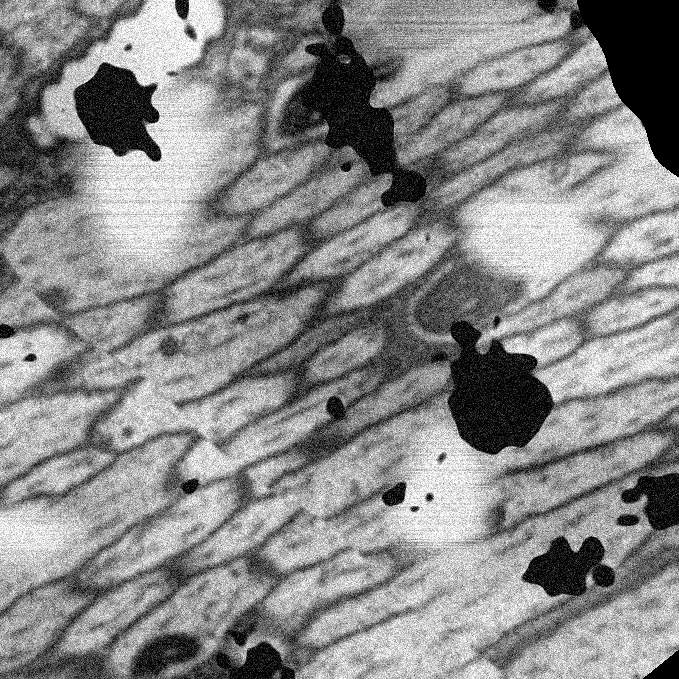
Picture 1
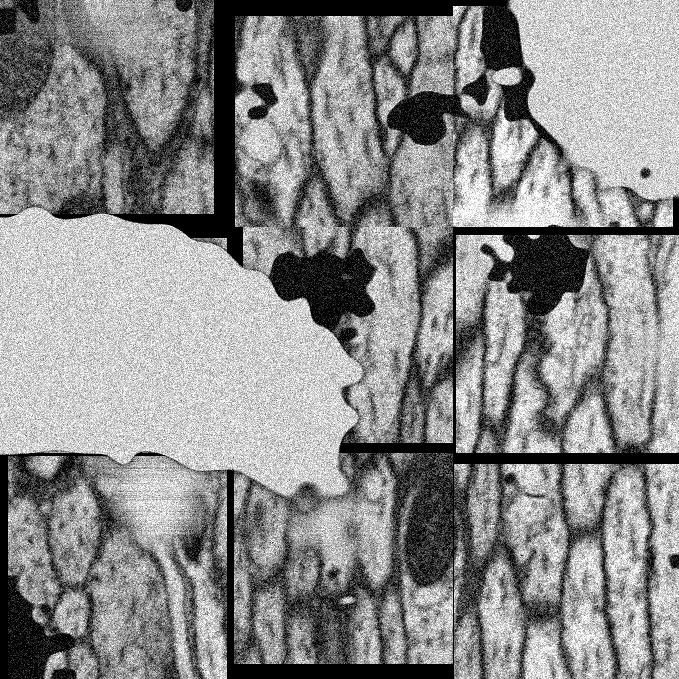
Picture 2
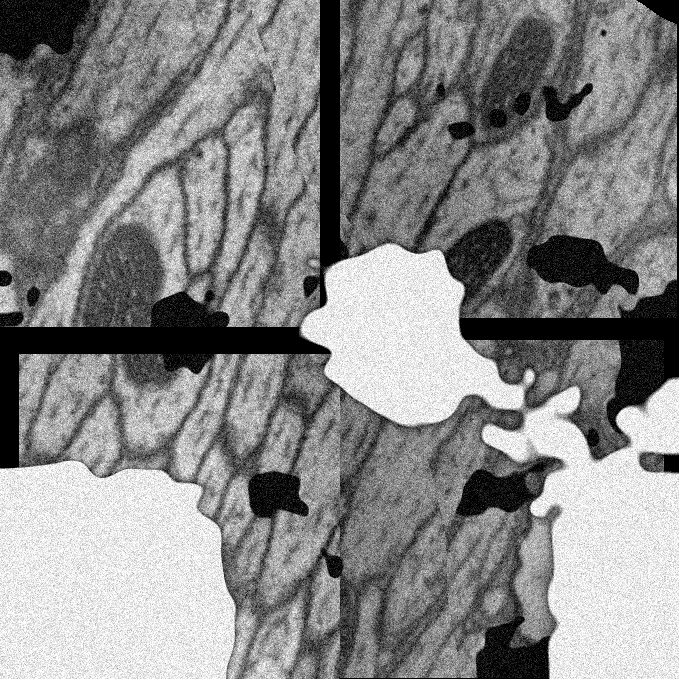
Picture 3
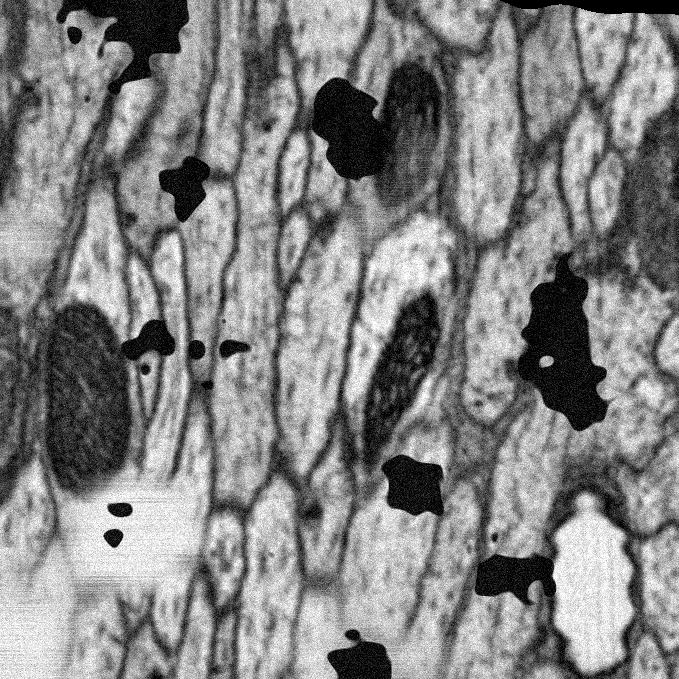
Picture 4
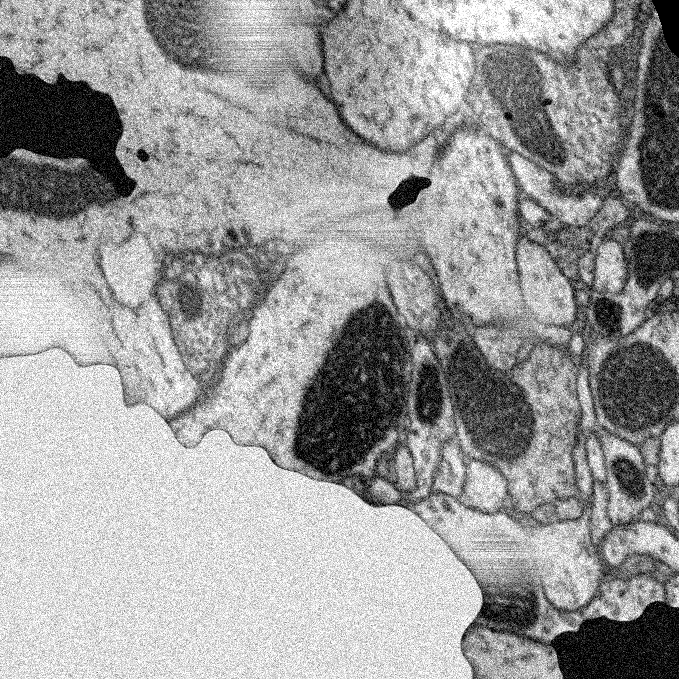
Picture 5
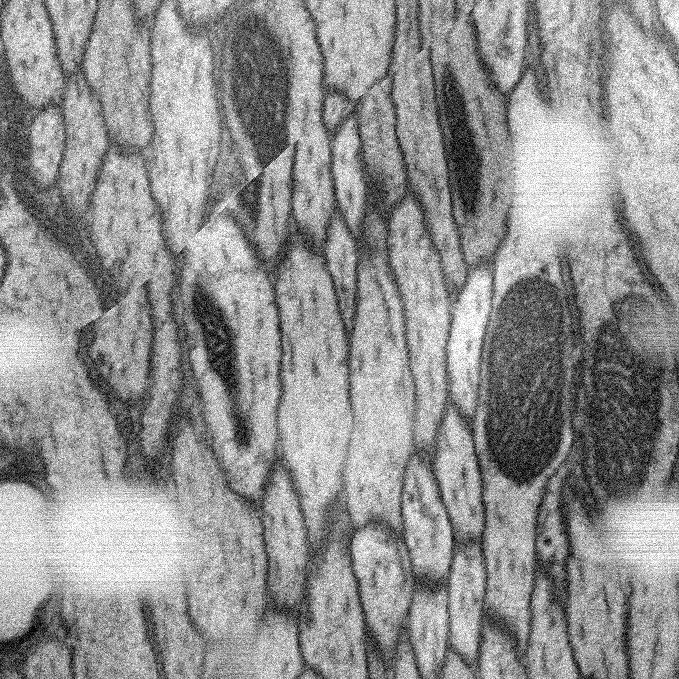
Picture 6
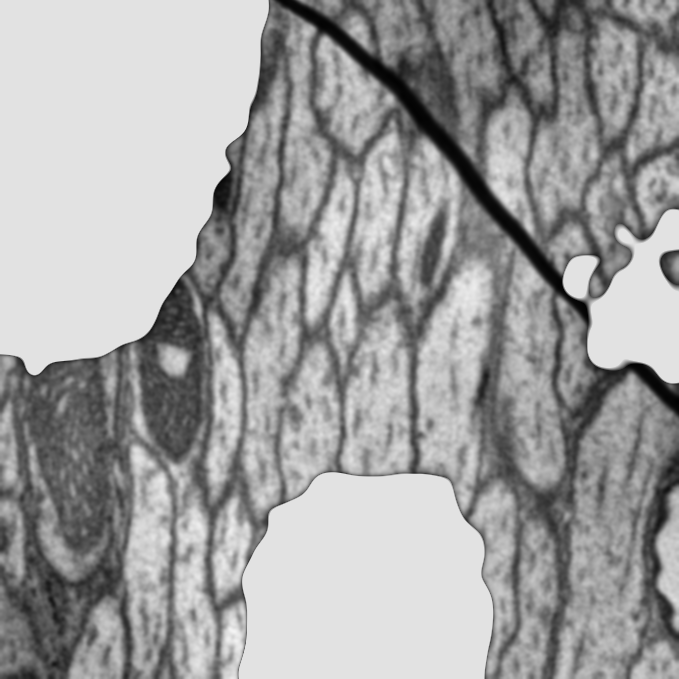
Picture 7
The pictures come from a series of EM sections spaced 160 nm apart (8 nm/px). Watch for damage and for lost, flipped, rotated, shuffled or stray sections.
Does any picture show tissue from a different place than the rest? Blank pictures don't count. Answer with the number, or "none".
5

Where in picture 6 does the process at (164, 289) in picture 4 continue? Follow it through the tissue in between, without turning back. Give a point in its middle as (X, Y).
(458, 472)

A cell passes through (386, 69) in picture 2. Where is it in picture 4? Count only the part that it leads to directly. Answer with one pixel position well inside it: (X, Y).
(294, 234)

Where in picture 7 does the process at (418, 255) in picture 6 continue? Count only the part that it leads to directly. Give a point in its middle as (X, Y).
(271, 348)

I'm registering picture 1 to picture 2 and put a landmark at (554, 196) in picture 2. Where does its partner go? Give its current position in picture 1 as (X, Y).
(258, 579)

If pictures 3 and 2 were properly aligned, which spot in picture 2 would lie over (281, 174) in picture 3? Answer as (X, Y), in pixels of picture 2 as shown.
(472, 175)

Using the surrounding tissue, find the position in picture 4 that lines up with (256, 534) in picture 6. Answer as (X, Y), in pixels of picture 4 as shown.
(347, 579)

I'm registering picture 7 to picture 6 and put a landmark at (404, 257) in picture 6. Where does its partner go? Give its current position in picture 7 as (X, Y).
(286, 240)

